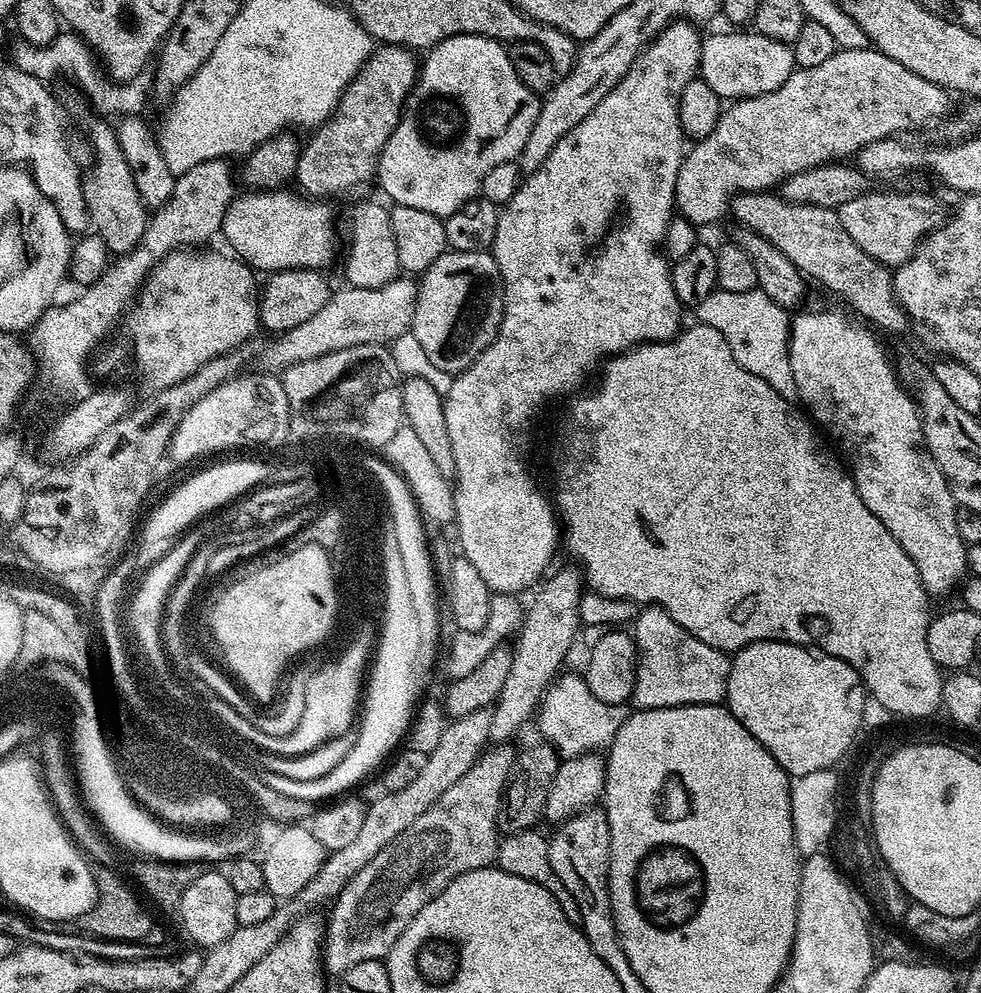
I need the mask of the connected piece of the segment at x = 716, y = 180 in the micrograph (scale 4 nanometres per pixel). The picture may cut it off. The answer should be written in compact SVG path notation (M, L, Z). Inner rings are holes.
M871 46L841 48L835 51L830 58L827 58L826 62L819 63L818 66L813 66L810 69L797 67L786 78L786 82L772 93L762 94L758 97L746 97L729 103L721 111L718 126L714 126L714 131L705 140L695 141L685 151L684 161L680 163L678 170L678 182L674 186L675 211L697 226L712 224L715 220L720 220L723 216L726 216L733 196L737 196L739 192L767 192L775 189L786 178L790 178L794 174L802 174L802 170L810 170L817 168L819 164L831 164L841 158L846 158L842 156L855 157L856 153L861 152L867 144L896 138L904 134L900 132L912 132L915 128L924 128L931 120L943 121L949 115L948 99L950 99L950 93L947 88L940 88L934 82L926 82L926 78L918 78L918 74L906 70L906 66L902 66L902 62L894 62L894 58L886 58L886 54L882 54L876 48Z

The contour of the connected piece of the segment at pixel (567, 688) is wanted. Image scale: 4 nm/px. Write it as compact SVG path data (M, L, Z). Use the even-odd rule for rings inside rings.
M567 672L557 675L548 685L544 699L540 701L538 721L540 720L540 732L544 735L541 737L564 758L581 756L587 752L599 753L607 749L614 734L618 734L616 724L622 724L628 719L624 717L624 712L620 712L620 704L598 702L598 698L590 694L583 675L576 673L575 676L574 673Z

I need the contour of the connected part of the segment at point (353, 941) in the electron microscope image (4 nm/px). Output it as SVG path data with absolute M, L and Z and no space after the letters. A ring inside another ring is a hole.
M505 742L499 746L489 747L476 764L470 766L470 770L466 770L466 774L462 774L462 778L458 778L458 782L454 782L454 786L450 786L450 790L446 790L446 794L442 794L442 798L438 798L438 802L434 802L434 806L430 806L430 810L426 810L426 814L422 814L422 818L418 818L418 822L411 824L398 838L394 838L394 842L390 842L390 846L386 846L377 856L370 858L370 862L366 862L366 866L362 866L362 870L358 870L358 874L354 874L354 878L350 878L348 885L331 901L332 913L326 916L324 926L324 966L329 973L342 974L346 970L350 970L350 966L358 966L358 962L384 960L388 951L394 946L394 942L398 942L398 938L402 938L402 930L406 930L406 926L410 926L410 922L414 922L414 918L418 918L418 910L422 910L422 906L426 906L431 900L438 898L438 894L442 894L442 890L446 890L446 886L450 886L450 882L454 882L454 878L458 878L470 870L495 865L498 847L496 823L498 822L500 799L504 797L504 787L508 781L512 763L517 757L517 753L512 752L512 746L511 743Z

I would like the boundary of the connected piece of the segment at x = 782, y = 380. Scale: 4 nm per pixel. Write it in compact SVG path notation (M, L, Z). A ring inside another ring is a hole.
M714 291L698 305L695 305L695 319L706 326L714 326L722 338L730 346L730 354L750 374L758 374L762 382L770 382L774 390L782 398L796 400L794 374L790 374L790 354L788 339L790 338L789 313L778 302L766 298L762 291L747 292L746 294L730 294L729 292Z

